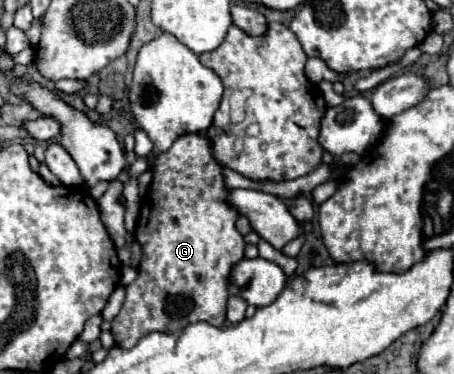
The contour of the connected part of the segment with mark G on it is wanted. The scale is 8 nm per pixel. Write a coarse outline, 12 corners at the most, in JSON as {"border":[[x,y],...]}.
{"border":[[209,137],[155,159],[139,275],[111,321],[151,331],[225,323],[243,257]]}

